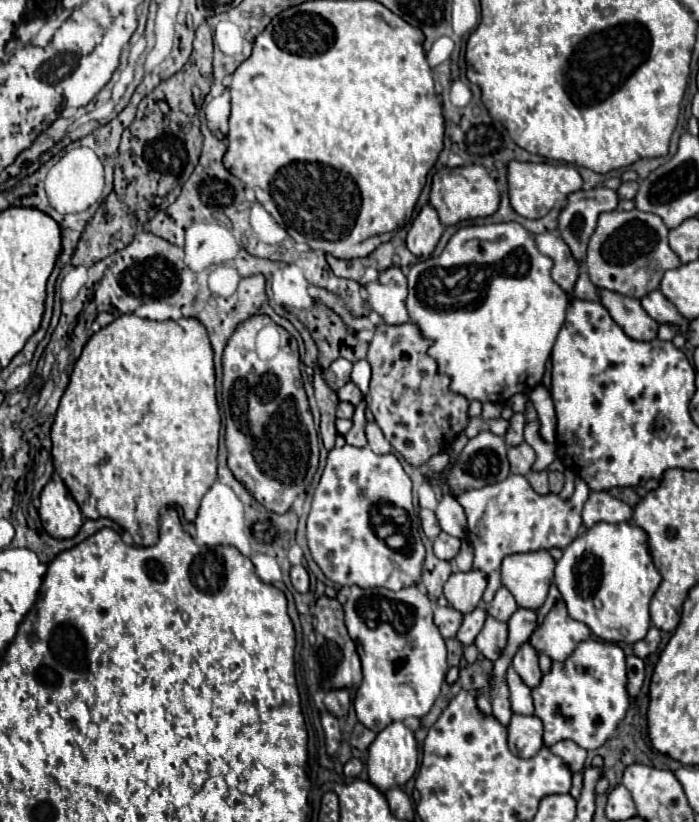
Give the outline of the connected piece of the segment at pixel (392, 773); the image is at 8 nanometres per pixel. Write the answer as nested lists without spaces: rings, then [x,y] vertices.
[[[398,721],[398,723],[390,723],[384,731],[380,731],[372,741],[372,745],[368,747],[366,767],[368,767],[370,783],[382,789],[382,793],[394,785],[404,785],[408,779],[412,779],[418,767],[418,743],[414,739],[412,729],[408,729],[404,723]]]

